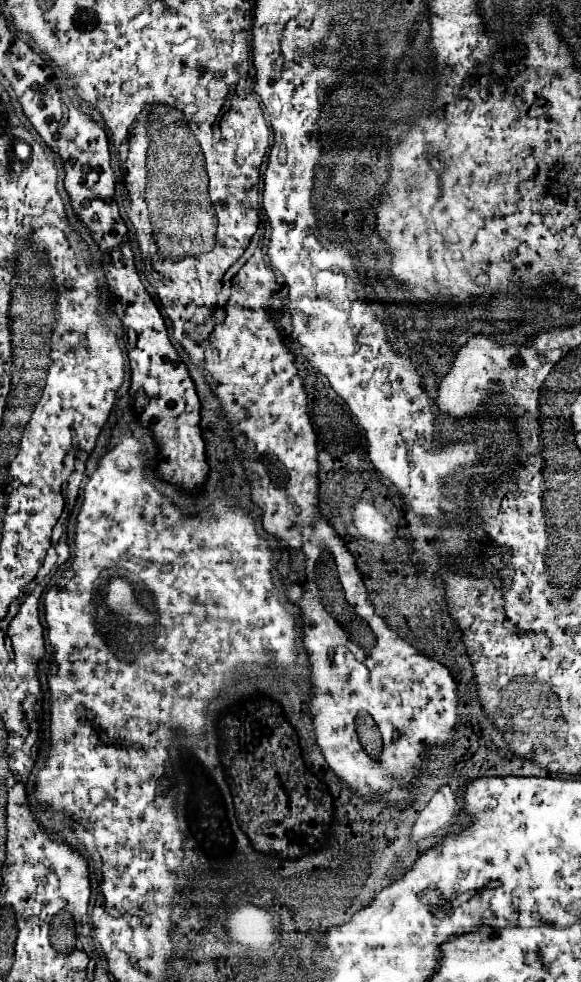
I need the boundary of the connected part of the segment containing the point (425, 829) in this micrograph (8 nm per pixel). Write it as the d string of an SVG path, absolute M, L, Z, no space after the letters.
M444 785L432 797L432 801L420 813L420 817L416 819L416 823L412 827L410 843L420 843L422 839L426 839L430 835L436 835L442 827L446 827L446 823L450 823L450 819L454 815L456 815L456 797L450 791L450 787Z

